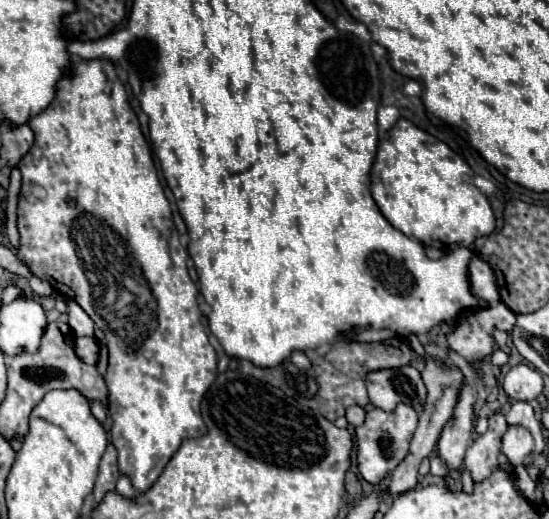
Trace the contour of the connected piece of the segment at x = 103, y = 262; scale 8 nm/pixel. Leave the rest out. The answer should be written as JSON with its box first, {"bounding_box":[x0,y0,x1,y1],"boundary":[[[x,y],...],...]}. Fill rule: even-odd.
{"bounding_box":[18,59,218,493],"boundary":[[[96,59],[96,61],[74,63],[72,77],[64,77],[58,83],[56,99],[50,103],[50,107],[44,113],[32,117],[28,121],[28,125],[36,133],[36,141],[18,165],[18,169],[22,173],[22,197],[18,203],[18,231],[20,231],[18,259],[36,277],[40,277],[40,279],[48,281],[52,287],[56,287],[54,291],[60,291],[64,297],[74,299],[90,315],[90,319],[96,323],[96,327],[100,327],[104,331],[104,339],[100,341],[100,359],[98,359],[96,367],[100,369],[100,373],[106,381],[106,387],[108,387],[108,403],[110,403],[110,417],[112,417],[112,443],[118,451],[118,469],[122,475],[126,475],[132,481],[132,485],[138,493],[144,493],[156,483],[162,469],[166,467],[170,457],[178,451],[178,447],[184,439],[202,437],[208,431],[202,421],[202,415],[200,415],[200,401],[204,399],[204,393],[210,389],[212,381],[216,379],[216,363],[218,361],[216,361],[214,347],[210,345],[204,325],[200,321],[202,313],[200,313],[198,301],[196,301],[198,289],[192,283],[192,279],[188,277],[188,269],[186,269],[188,251],[178,241],[178,231],[172,223],[170,203],[164,195],[160,181],[158,181],[158,173],[154,169],[148,143],[142,137],[138,117],[132,111],[132,107],[128,103],[126,89],[120,83],[120,79],[116,75],[116,67],[110,61]],[[70,197],[76,199],[76,203],[78,203],[76,207],[68,207]]]}

